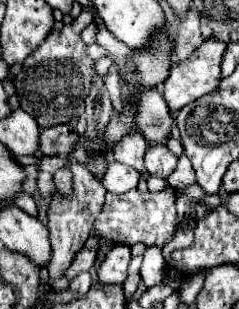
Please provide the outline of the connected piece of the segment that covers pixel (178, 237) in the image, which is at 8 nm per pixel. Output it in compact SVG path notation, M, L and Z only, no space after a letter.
M193 220L187 221L186 225L180 228L179 232L173 237L171 244L167 244L162 250L163 257L166 262L169 262L171 252L180 248L189 247L194 240L194 227L195 222Z

